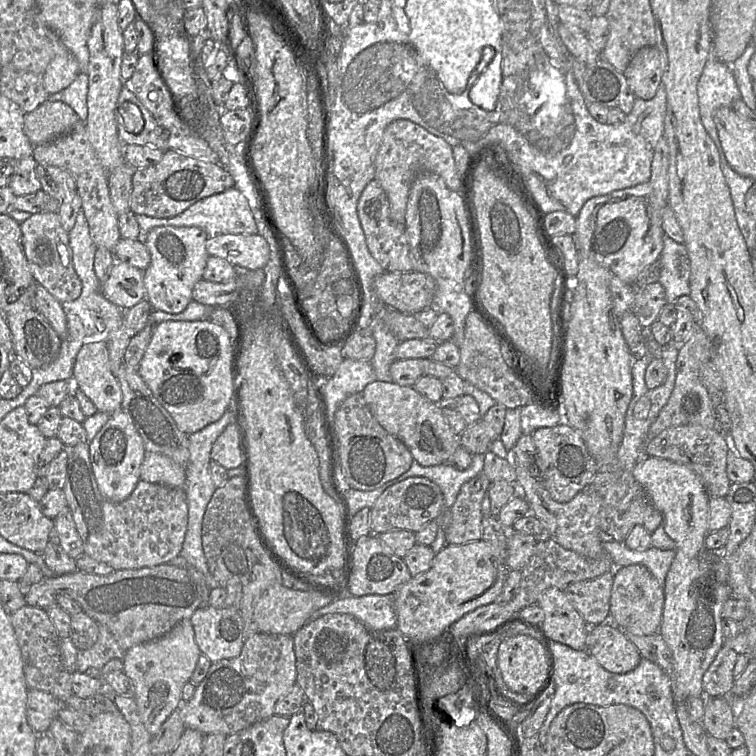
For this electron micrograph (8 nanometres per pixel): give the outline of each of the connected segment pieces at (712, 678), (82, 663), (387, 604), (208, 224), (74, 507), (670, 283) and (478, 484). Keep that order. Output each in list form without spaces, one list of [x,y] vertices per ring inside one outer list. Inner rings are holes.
[[[723,645],[703,675],[704,695],[709,697],[729,696],[734,685],[733,669],[738,653]]]
[[[98,624],[98,628],[95,644],[86,650],[77,650],[76,669],[79,672],[91,667],[101,670],[111,659],[124,660],[126,651],[119,646],[109,629],[103,624]]]
[[[347,595],[334,598],[328,605],[316,610],[310,620],[328,614],[348,614],[354,616],[367,628],[375,631],[396,628],[397,615],[394,608],[394,595]]]
[[[235,187],[228,189],[223,193],[218,193],[201,199],[191,205],[183,213],[175,217],[154,218],[146,215],[136,215],[136,220],[141,229],[141,234],[138,237],[138,240],[141,240],[144,244],[146,234],[152,229],[161,226],[198,227],[204,230],[209,237],[225,234],[256,235],[258,232],[258,228],[247,199]]]
[[[79,443],[72,448],[66,446],[66,451],[67,477],[62,490],[87,555],[107,563],[114,570],[158,566],[180,555],[188,526],[188,504],[184,490],[140,480],[129,498],[118,503],[112,502],[98,489],[90,461],[89,443]]]
[[[665,234],[659,262],[658,283],[665,289],[667,302],[674,303],[680,296],[689,295],[691,262],[686,246]]]
[[[482,472],[465,482],[452,505],[450,524],[445,532],[447,544],[466,544],[482,540],[481,505],[490,481]]]

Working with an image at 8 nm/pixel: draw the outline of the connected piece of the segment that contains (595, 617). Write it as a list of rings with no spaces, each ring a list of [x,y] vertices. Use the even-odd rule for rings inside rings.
[[[614,571],[601,576],[572,583],[563,592],[589,626],[610,620],[610,599]]]

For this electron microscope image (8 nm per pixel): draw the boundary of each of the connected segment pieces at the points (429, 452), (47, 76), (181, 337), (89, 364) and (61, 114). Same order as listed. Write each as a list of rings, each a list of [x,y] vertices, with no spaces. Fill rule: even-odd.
[[[377,380],[368,384],[362,393],[373,417],[388,433],[405,444],[420,465],[442,464],[461,446],[460,437],[450,428],[442,407],[430,402],[412,386]]]
[[[65,48],[50,62],[43,74],[43,86],[47,93],[54,94],[70,86],[80,73],[78,62]]]
[[[210,320],[165,321],[155,328],[138,373],[187,435],[218,421],[231,403],[231,340],[223,327]]]
[[[104,342],[82,346],[74,363],[73,377],[98,412],[112,414],[122,407],[122,390],[111,371],[109,351]]]
[[[48,99],[24,115],[23,131],[36,147],[70,132],[79,121],[70,106]]]

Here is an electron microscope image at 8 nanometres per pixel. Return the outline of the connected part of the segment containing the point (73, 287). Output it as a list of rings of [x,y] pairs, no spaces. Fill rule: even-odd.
[[[57,212],[32,214],[21,223],[22,244],[30,271],[36,282],[42,285],[61,304],[80,297],[82,282],[73,265],[73,252],[69,233],[64,230]]]

